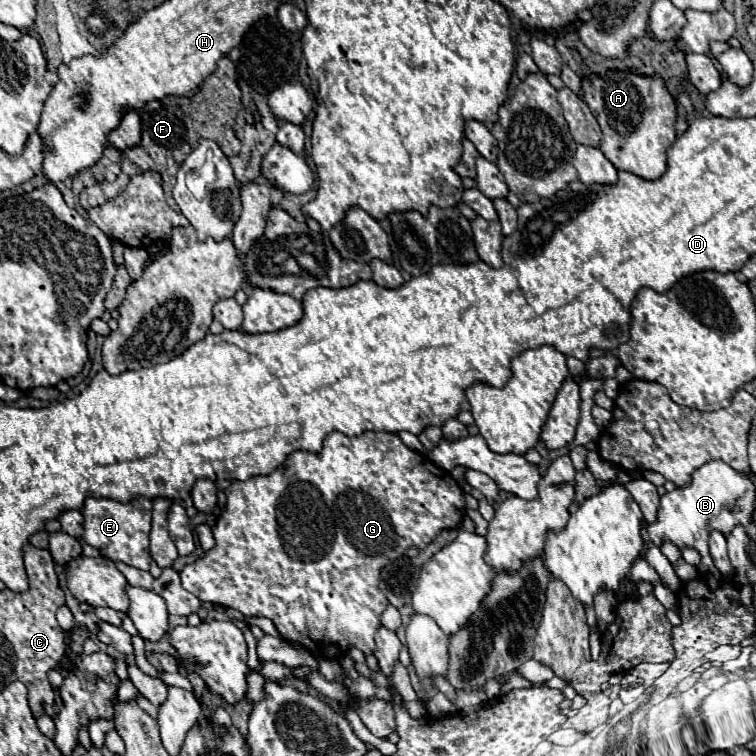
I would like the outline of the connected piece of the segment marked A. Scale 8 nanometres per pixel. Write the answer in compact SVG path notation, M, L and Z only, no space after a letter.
M608 70L606 74L598 76L592 74L582 80L582 100L590 106L594 118L598 120L602 128L602 146L600 150L604 156L618 168L628 170L636 176L642 176L646 180L656 180L666 172L666 148L676 140L676 118L678 118L678 104L674 96L670 94L664 78L660 76L646 76L640 72L620 72L620 70Z

